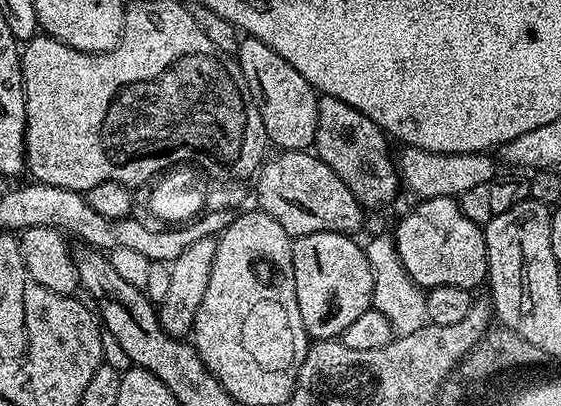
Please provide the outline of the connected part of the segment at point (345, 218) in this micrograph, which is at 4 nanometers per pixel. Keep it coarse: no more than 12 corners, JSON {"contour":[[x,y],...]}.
{"contour":[[308,150],[266,158],[256,206],[291,237],[353,237],[366,212]]}

